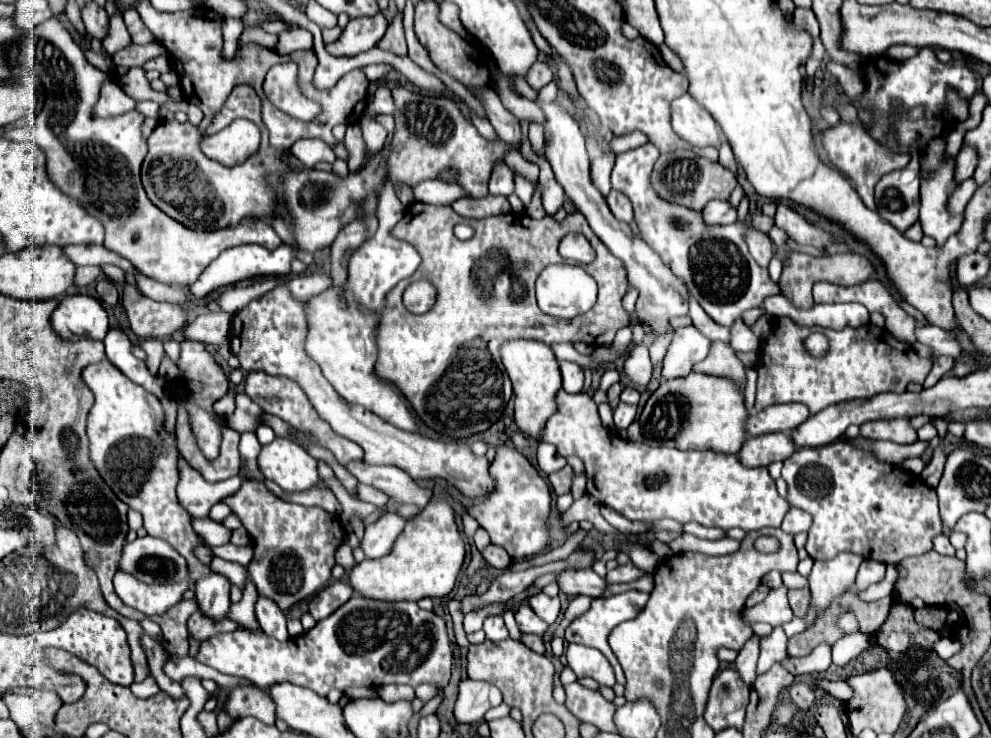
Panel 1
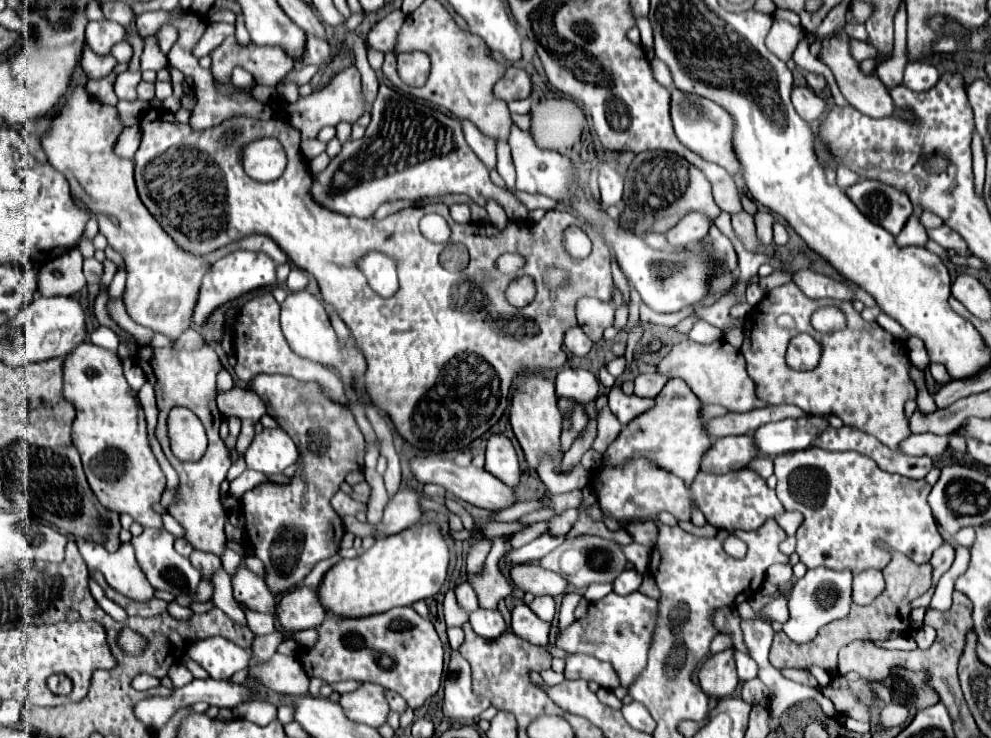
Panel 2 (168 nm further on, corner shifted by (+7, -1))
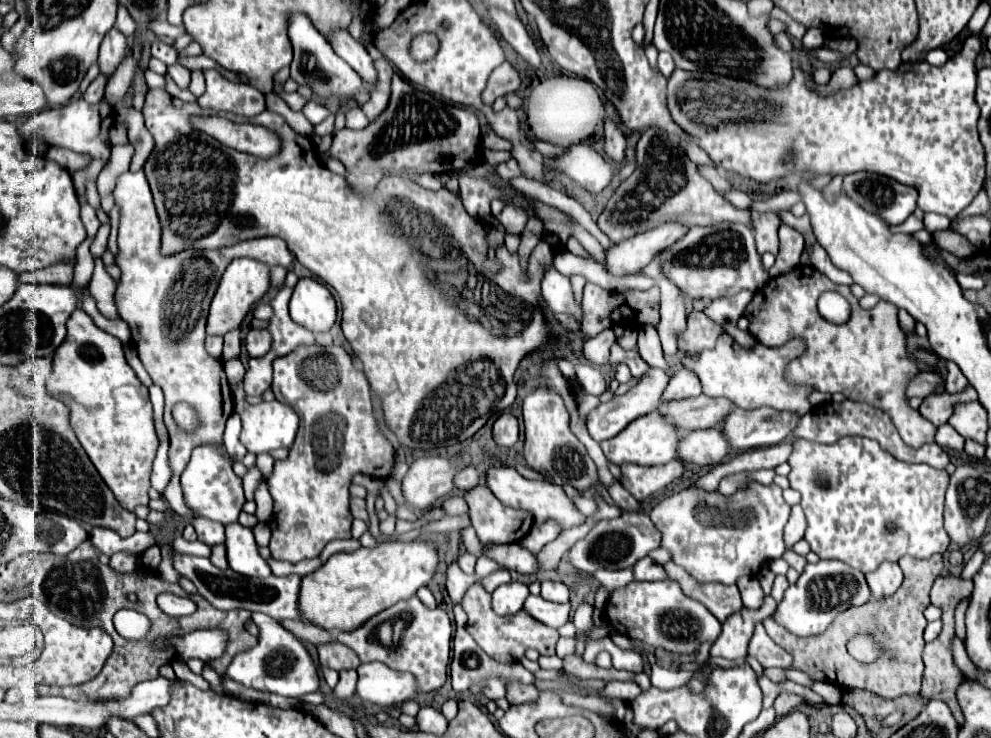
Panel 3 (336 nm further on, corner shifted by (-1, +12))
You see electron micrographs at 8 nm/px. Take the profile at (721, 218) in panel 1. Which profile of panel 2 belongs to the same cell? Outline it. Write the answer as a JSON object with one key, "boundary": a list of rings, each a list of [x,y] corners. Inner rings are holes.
{"boundary":[[[693,211],[667,231],[667,239],[673,247],[687,247],[701,241],[709,233],[711,225],[713,221],[707,219],[707,215],[699,215],[697,211]]]}

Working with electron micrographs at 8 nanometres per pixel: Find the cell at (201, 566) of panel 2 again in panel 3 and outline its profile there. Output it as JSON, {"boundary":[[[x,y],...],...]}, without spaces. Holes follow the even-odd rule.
{"boundary":[[[193,516],[189,520],[199,536],[201,542],[209,544],[209,546],[215,546],[215,544],[223,544],[225,542],[225,528],[223,524],[215,522],[215,520],[209,520],[209,518],[203,518],[203,516]]]}

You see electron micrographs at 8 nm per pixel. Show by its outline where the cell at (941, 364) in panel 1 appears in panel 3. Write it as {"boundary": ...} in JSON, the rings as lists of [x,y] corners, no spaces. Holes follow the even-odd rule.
{"boundary":[[[947,362],[947,374],[945,374],[945,390],[949,394],[957,394],[959,390],[965,390],[969,386],[967,378],[963,376],[963,372],[959,370],[959,366],[955,362]]]}

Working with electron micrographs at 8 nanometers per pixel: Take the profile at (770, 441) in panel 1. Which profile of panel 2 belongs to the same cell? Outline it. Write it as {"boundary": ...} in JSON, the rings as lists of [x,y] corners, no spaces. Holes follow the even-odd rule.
{"boundary":[[[753,435],[739,437],[723,437],[713,443],[713,447],[705,453],[701,469],[711,473],[729,473],[747,467],[759,455],[759,447],[755,447]]]}

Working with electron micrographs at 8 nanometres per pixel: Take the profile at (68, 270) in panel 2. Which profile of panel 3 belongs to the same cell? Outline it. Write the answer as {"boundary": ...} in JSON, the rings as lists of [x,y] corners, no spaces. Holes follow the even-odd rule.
{"boundary":[[[65,264],[49,266],[39,272],[23,272],[19,274],[19,284],[31,282],[31,284],[57,284],[57,286],[69,286],[73,280],[73,268]]]}

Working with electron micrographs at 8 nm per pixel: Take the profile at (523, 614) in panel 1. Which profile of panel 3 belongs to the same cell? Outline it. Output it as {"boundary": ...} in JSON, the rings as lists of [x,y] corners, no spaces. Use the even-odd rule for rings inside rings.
{"boundary":[[[529,596],[525,600],[525,610],[539,622],[551,628],[559,628],[569,620],[571,604],[555,604],[541,596]]]}

